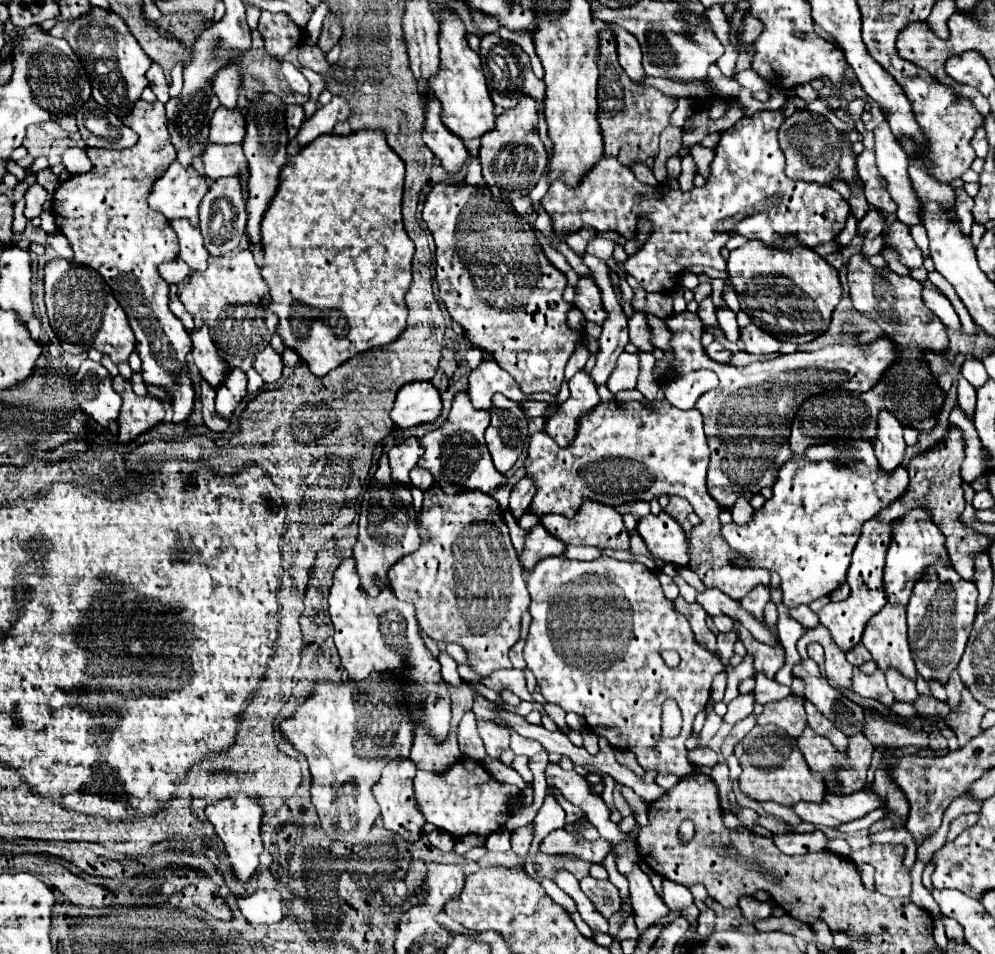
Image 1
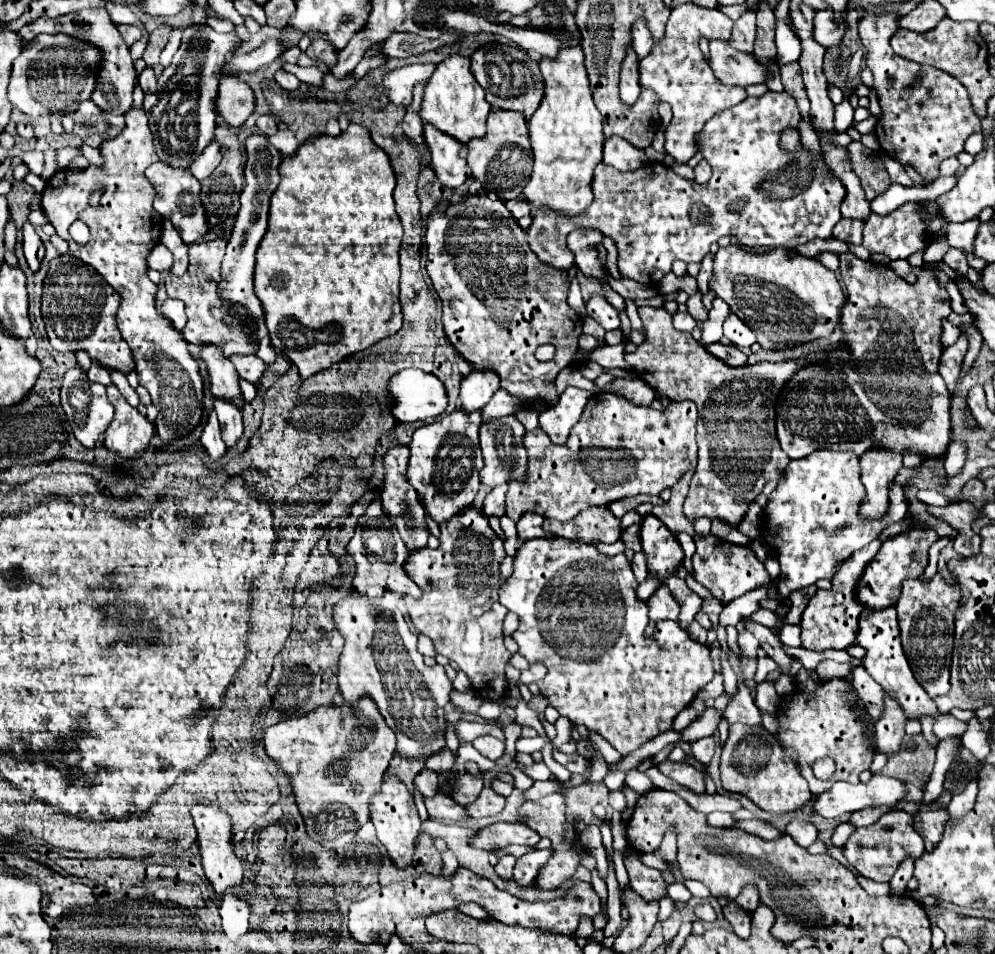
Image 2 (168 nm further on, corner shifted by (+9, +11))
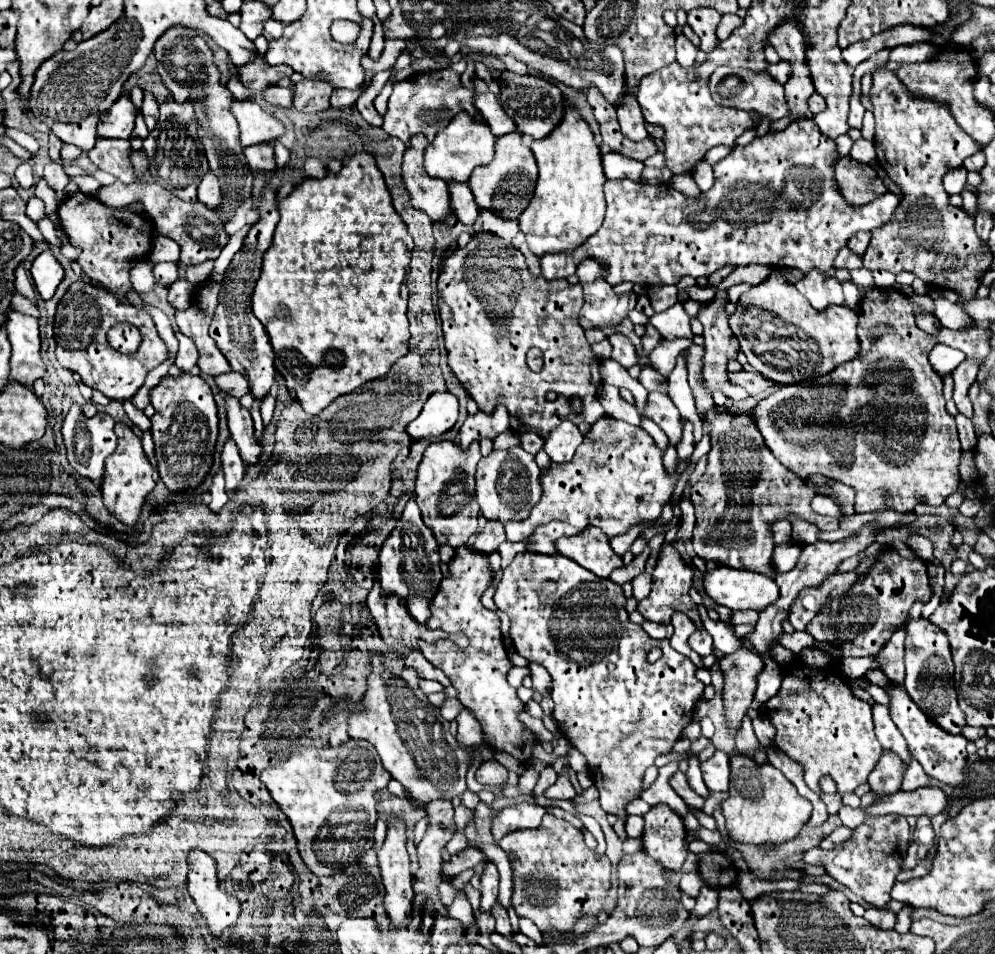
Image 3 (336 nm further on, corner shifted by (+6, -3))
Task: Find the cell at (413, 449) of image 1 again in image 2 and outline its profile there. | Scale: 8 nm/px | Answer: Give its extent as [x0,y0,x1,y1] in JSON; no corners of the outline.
[382,444,428,550]

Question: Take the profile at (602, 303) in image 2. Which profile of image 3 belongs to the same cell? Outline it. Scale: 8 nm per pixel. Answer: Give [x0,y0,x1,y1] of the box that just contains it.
[609,334,637,370]

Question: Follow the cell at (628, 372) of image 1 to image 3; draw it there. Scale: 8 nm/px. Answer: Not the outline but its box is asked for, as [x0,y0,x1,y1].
[689,408,839,578]

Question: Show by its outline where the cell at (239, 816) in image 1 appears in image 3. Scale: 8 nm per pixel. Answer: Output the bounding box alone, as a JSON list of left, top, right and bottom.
[187,850,241,938]

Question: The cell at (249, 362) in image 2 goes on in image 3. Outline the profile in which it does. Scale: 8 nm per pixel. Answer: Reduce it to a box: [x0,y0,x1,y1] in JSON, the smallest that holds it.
[215,372,249,398]

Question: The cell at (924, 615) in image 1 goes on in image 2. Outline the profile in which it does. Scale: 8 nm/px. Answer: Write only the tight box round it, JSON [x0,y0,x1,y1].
[896,572,962,698]

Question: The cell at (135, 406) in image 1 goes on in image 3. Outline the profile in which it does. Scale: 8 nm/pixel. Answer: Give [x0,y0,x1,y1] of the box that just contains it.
[101,422,155,528]

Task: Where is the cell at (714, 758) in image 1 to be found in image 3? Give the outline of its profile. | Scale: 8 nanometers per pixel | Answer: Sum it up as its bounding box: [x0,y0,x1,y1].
[701,750,729,792]

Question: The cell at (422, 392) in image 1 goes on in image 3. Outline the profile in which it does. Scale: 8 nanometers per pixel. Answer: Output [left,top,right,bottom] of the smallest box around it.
[407,392,459,440]

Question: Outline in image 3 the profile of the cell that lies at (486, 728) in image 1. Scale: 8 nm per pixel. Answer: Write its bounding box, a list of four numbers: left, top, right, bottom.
[477,760,507,786]

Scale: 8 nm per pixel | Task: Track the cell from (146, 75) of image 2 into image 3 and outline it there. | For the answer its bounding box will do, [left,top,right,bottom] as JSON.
[141,94,159,130]

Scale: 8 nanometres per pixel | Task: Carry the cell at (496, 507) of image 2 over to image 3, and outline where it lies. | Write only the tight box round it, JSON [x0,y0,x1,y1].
[473,522,505,556]

